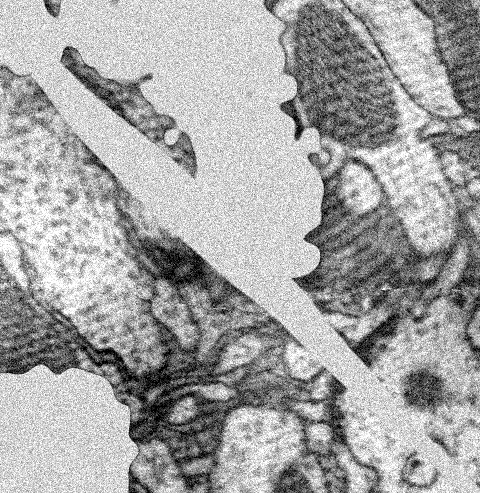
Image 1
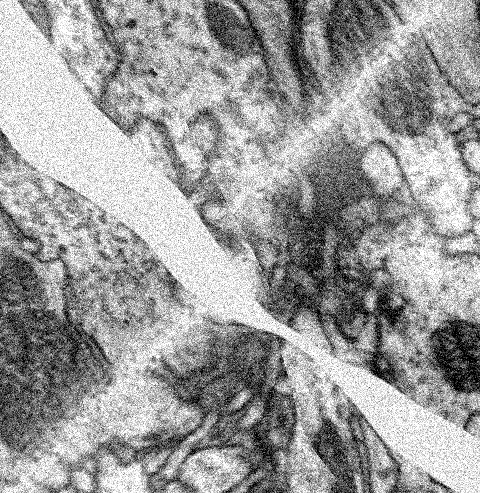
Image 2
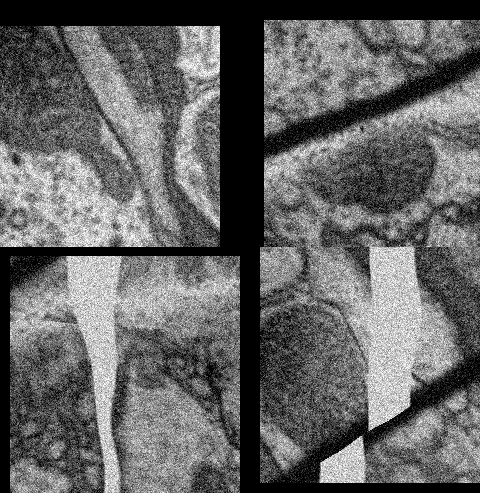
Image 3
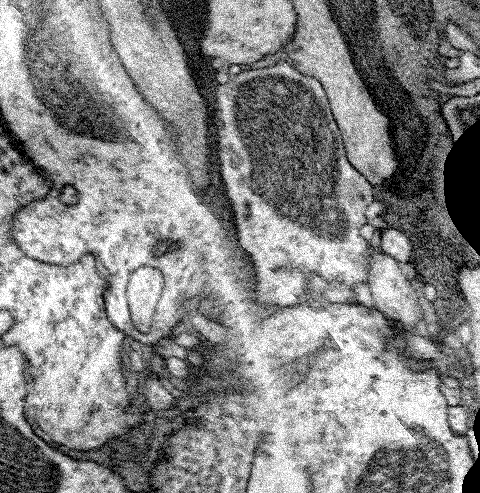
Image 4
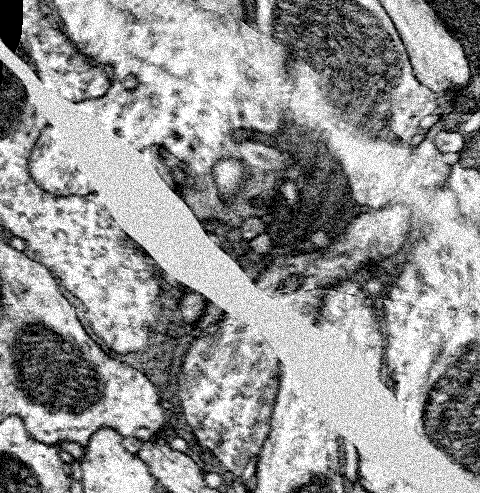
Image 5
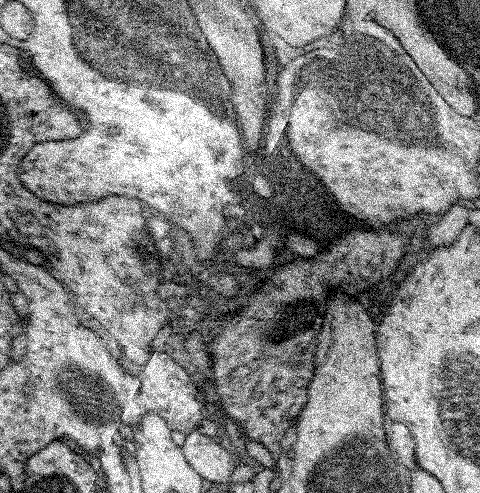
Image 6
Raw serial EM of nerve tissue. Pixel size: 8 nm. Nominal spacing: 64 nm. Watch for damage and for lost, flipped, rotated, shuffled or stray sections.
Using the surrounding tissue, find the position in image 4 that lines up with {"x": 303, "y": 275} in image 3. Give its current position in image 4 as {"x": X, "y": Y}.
{"x": 292, "y": 48}

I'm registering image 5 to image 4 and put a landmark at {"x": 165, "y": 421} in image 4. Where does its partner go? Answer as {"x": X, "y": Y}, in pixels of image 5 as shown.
{"x": 202, "y": 341}

